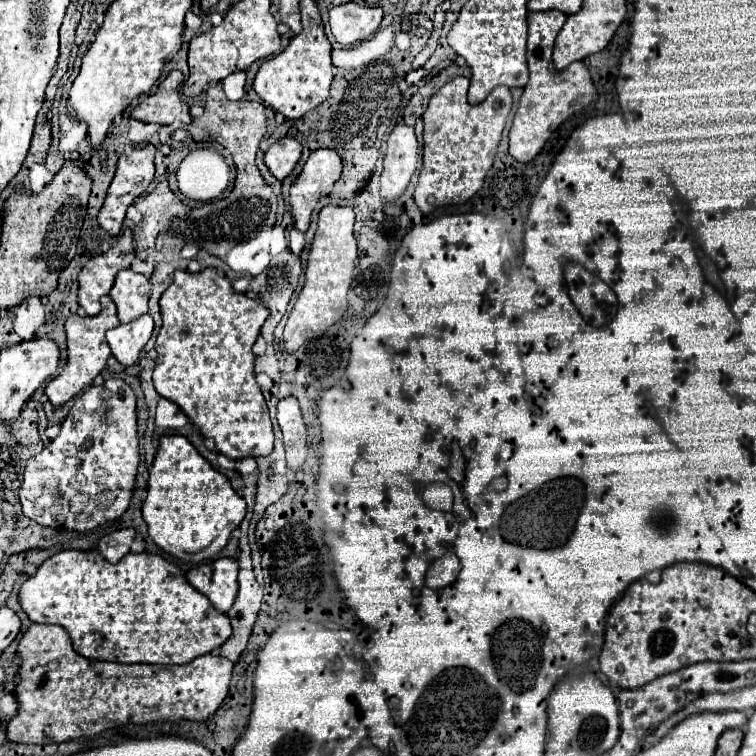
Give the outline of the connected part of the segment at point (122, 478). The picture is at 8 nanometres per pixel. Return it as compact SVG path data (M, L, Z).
M106 379L102 385L90 385L74 403L68 417L62 423L62 431L48 447L32 457L24 471L20 487L22 511L28 519L44 527L66 527L76 531L88 531L104 521L120 517L132 497L134 479L138 473L140 449L136 433L136 395L122 379Z

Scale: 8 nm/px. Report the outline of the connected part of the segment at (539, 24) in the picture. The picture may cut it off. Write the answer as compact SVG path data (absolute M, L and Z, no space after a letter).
M540 11L528 13L528 67L530 81L524 87L524 93L518 103L518 111L514 115L514 123L510 129L510 155L520 161L532 161L554 129L564 123L570 115L582 111L596 99L596 87L590 79L590 71L582 61L572 63L564 71L554 69L552 65L552 47L560 29L564 27L566 13L560 11Z

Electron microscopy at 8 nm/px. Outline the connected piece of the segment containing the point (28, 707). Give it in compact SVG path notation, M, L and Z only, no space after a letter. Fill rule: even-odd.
M36 623L22 635L18 657L22 659L20 681L14 689L18 713L6 727L6 735L14 743L62 743L130 721L142 725L158 719L204 721L224 701L234 667L232 661L212 653L172 667L90 661L72 649L62 627Z

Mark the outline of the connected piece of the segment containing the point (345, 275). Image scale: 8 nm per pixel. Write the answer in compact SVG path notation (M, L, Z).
M336 205L322 207L318 215L318 229L306 263L306 281L284 327L284 347L288 349L288 353L294 353L310 335L326 331L344 315L348 305L346 293L352 281L356 257L358 247L354 239L354 211L350 207Z

